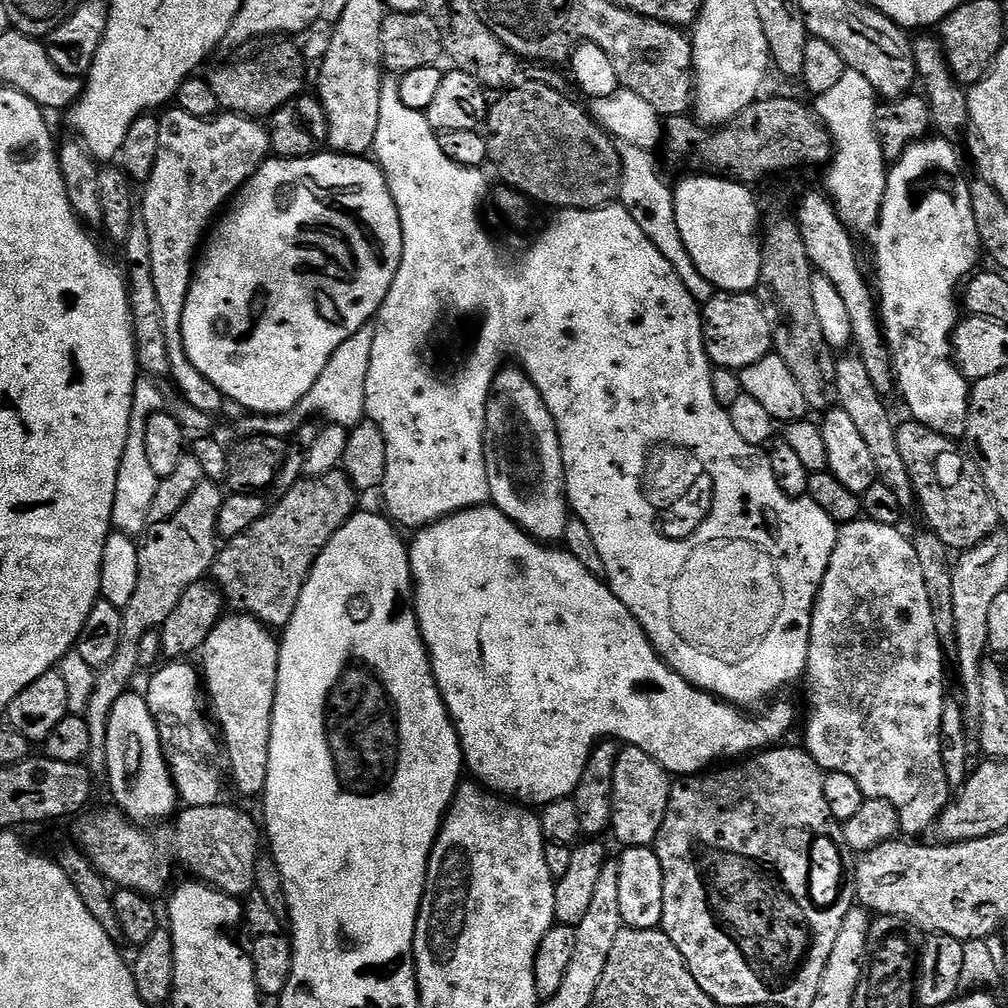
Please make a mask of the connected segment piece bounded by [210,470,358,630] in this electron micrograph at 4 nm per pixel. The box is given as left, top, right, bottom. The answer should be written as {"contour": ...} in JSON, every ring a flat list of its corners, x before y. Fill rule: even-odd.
{"contour":[[342,470,326,472,321,476,309,476,297,480,294,487,287,489,276,505,269,507,264,517,254,526,250,526,233,540,227,541,217,551,216,560,210,569,211,579,224,594,224,599,232,604,237,613,253,616,261,620,273,630,282,630,290,622,294,610,298,606,298,598,308,580,314,562,320,551,328,545,330,538,357,511,356,496,358,489,352,485,350,478]]}

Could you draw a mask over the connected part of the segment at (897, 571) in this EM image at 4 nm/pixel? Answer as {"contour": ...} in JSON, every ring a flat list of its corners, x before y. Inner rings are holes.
{"contour":[[867,518,851,520,849,524,843,525,836,533,836,545,834,546,834,554,830,554,830,566,826,566,826,574,822,578,822,586,816,595,816,605,812,611,812,621,810,622,810,642,808,643,808,670,806,673,806,681,808,680,808,729,804,732,803,743,806,745,806,751,818,762,818,766,823,768,825,772,845,772,850,774,850,778,854,778,854,782,858,782,858,786,862,786,865,797,869,800,874,798,882,798,888,800,890,806,894,806,894,810,898,810,898,818,900,819,900,832,907,834,909,837,916,838,919,832,924,832,935,825,937,817,943,812,950,799,950,789,948,779,946,778,946,770,942,770,942,746,940,745,940,731,942,730,942,706,946,699,944,693,944,663,946,657,944,651,940,648,938,642,938,634,934,630,934,613,930,611,930,597,926,594,926,585,922,579,922,566,918,563,918,554,914,554,914,546,911,539,900,533,899,527,890,525,879,525]]}

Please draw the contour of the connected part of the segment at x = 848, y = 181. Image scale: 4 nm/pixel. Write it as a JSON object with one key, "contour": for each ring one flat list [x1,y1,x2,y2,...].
{"contour":[[845,70,838,82,826,90,826,94,814,100,816,115,832,135,833,149,826,164,828,173,824,176,823,187,840,220,856,234,871,233,875,229,882,210,882,198,886,194,889,165,876,136,877,107,878,94,870,82,866,82,862,74,851,70]]}

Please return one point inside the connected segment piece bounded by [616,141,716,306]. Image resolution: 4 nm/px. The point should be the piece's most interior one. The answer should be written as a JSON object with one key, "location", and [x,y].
{"location":[643,193]}

